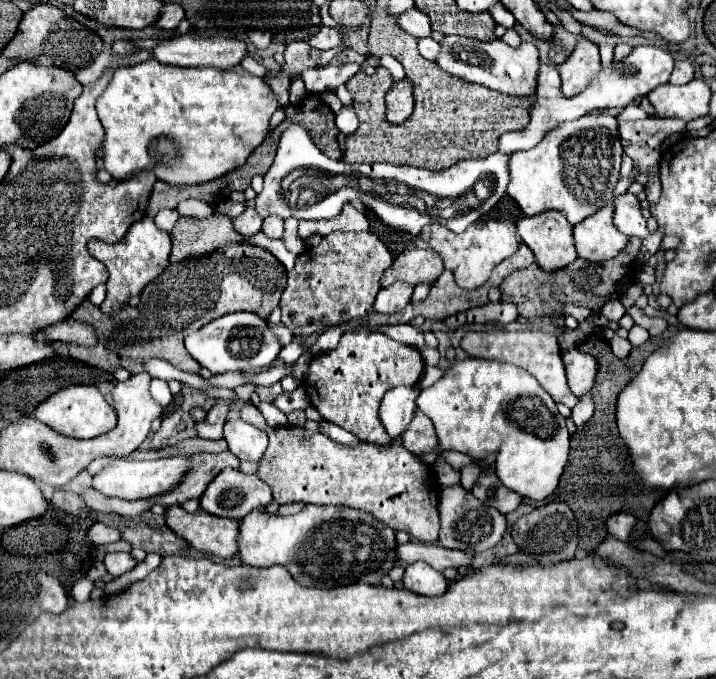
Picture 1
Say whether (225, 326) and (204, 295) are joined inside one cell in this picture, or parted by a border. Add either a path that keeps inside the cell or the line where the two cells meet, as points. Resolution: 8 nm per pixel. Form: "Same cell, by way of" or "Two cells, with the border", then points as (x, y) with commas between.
Two cells, with the border (185, 338), (211, 322), (211, 320), (216, 320), (225, 314), (231, 314), (231, 312), (254, 312), (264, 319)

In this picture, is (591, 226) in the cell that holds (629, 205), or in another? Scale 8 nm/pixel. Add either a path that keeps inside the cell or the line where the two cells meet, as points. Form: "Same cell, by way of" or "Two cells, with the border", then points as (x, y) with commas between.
Two cells, with the border (628, 191), (616, 199), (613, 216), (613, 222), (614, 225), (617, 227), (617, 230), (628, 237)

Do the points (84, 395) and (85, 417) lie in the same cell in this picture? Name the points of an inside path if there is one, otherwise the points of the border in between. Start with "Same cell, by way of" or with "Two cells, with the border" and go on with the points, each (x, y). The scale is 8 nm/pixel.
Same cell, by way of (87, 406)

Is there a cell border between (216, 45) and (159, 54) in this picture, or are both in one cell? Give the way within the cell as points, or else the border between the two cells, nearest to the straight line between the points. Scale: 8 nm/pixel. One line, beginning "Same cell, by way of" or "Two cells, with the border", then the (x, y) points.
Same cell, by way of (164, 51)

